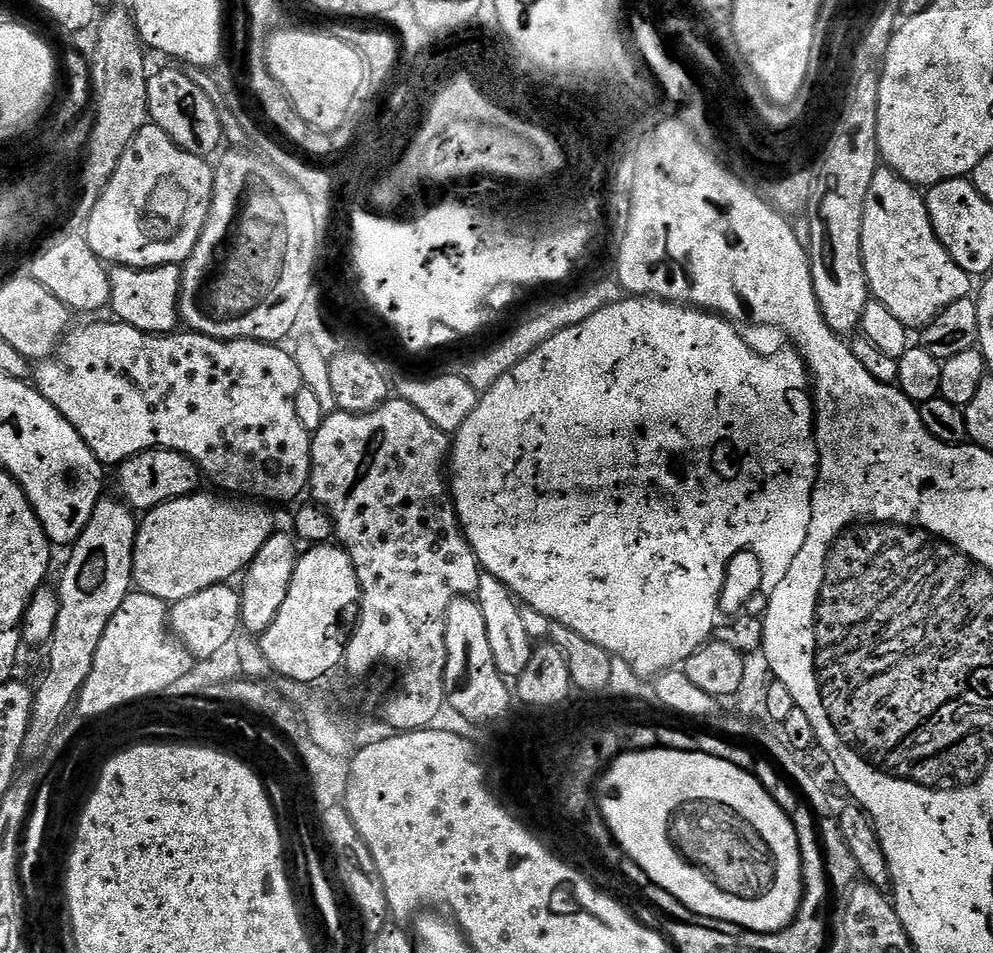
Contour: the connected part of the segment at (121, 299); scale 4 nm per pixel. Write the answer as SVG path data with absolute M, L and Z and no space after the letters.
M167 264L161 268L113 267L110 278L110 312L121 324L129 324L143 332L167 334L177 331L180 319L179 264Z

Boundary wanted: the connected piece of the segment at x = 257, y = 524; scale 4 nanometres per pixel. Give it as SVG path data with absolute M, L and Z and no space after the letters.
M224 494L200 495L167 500L139 521L132 555L132 579L139 591L154 594L154 598L165 602L175 602L190 598L190 594L198 594L198 590L206 590L215 584L229 583L233 579L231 576L239 577L247 569L258 550L262 550L272 533L277 531L276 520L264 509L267 507L263 503L248 498L229 498Z

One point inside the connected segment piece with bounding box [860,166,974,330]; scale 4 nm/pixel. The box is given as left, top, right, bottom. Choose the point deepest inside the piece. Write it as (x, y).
(908, 270)

